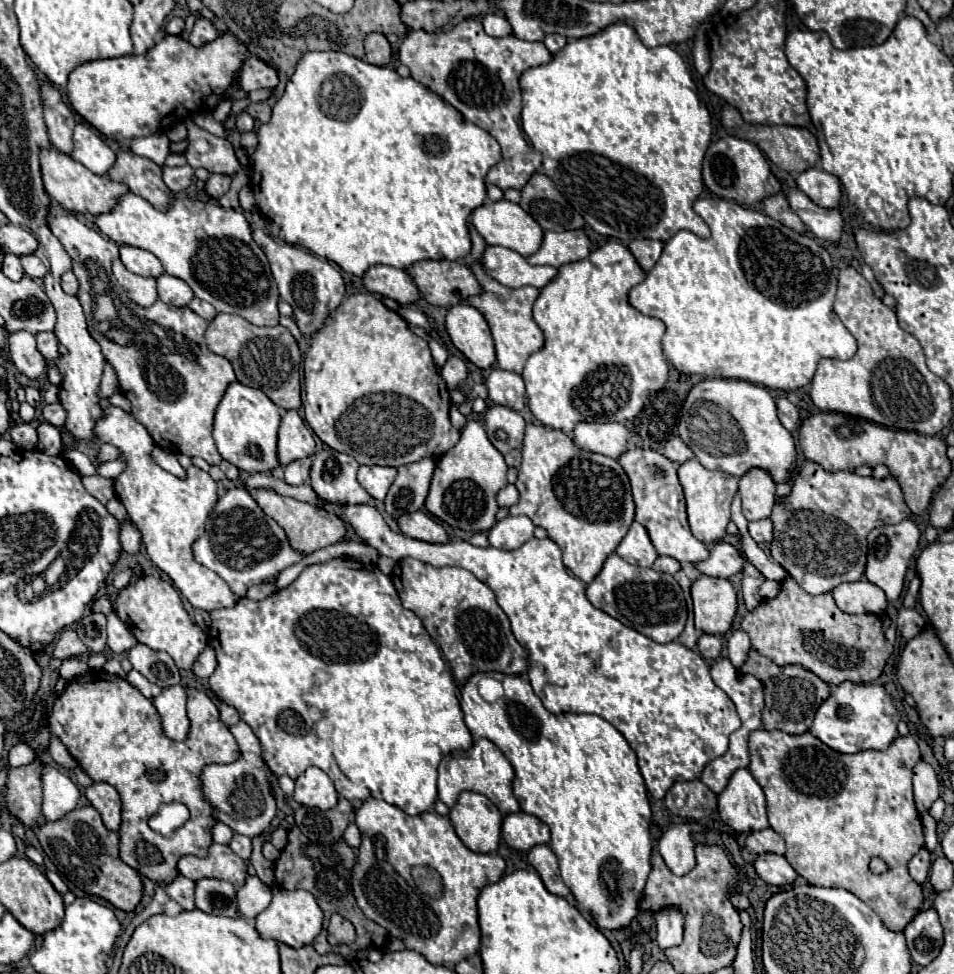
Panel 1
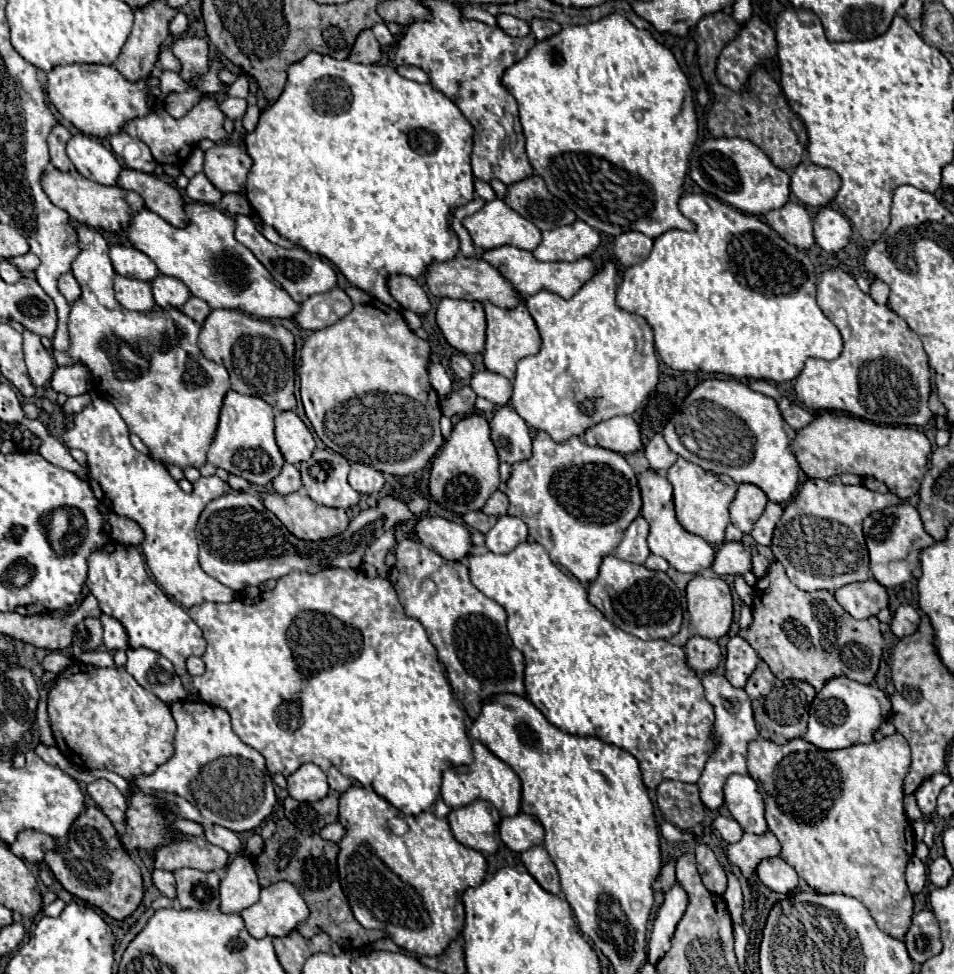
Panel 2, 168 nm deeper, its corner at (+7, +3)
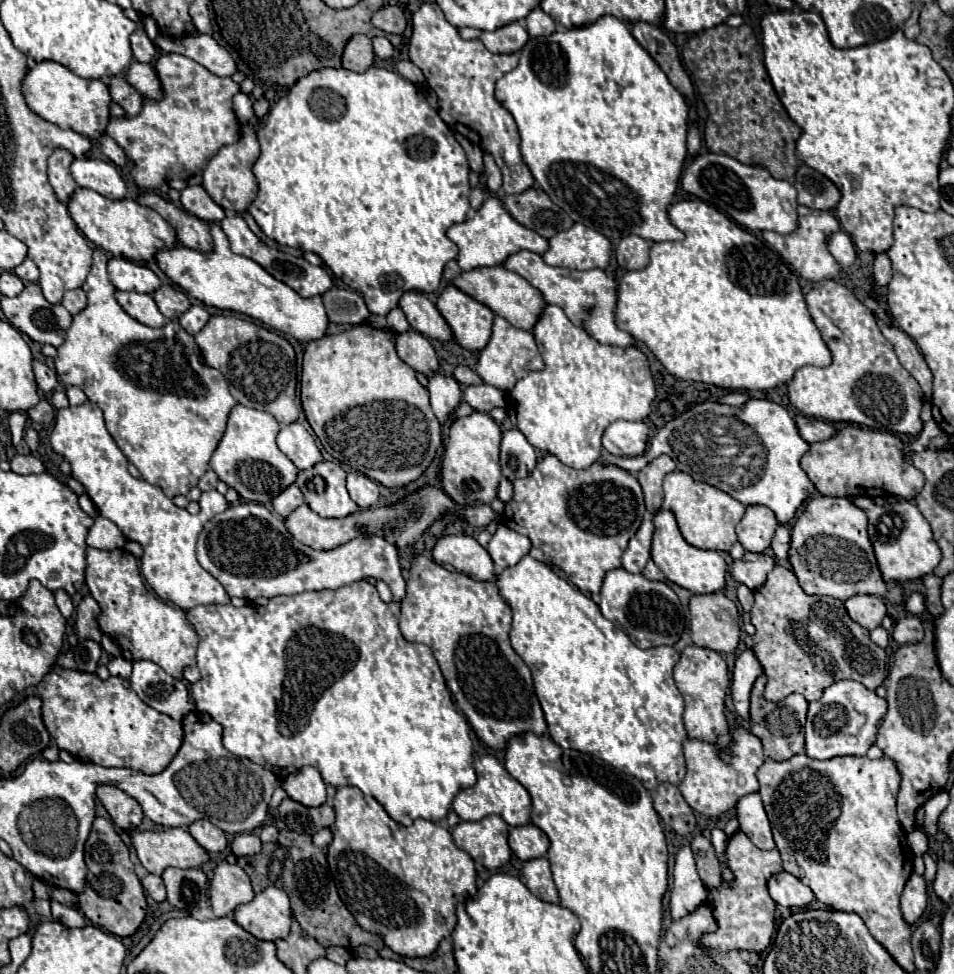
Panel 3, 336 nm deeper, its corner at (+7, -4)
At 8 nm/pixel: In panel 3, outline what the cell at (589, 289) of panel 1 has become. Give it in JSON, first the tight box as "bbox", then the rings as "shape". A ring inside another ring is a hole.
{"bbox":[508,305,656,469],"shape":[[[548,305],[534,327],[534,337],[544,359],[544,371],[528,373],[524,379],[516,383],[516,387],[508,393],[508,417],[516,417],[514,423],[522,431],[522,435],[540,451],[552,453],[564,465],[574,469],[588,469],[594,461],[598,461],[602,451],[602,433],[604,429],[616,421],[642,421],[652,411],[652,401],[656,397],[654,381],[650,373],[650,365],[646,355],[638,347],[610,347],[594,341],[584,329],[578,329],[560,307]]]}

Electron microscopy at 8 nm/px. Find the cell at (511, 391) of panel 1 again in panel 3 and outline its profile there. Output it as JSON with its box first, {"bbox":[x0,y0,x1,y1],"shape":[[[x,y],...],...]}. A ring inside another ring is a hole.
{"bbox":[462,385,504,411],"shape":[[[470,385],[462,389],[464,401],[476,411],[490,411],[494,407],[504,407],[504,393],[492,385]]]}

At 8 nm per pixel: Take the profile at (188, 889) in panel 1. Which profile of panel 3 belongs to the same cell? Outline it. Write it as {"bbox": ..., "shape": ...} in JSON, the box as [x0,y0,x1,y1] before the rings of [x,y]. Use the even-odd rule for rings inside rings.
{"bbox":[142,875,166,901],"shape":[[[146,875],[142,879],[142,887],[148,891],[148,895],[154,899],[154,901],[164,901],[166,899],[166,889],[164,889],[164,883],[158,875]]]}

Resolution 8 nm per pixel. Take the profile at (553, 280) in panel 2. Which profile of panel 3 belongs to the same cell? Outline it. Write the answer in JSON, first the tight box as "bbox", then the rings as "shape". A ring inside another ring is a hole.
{"bbox":[504,251,636,347],"shape":[[[518,251],[510,255],[504,263],[506,269],[522,275],[532,287],[536,287],[546,303],[558,305],[564,309],[566,317],[582,327],[592,339],[596,339],[602,345],[616,345],[616,347],[632,347],[636,345],[636,339],[620,331],[614,323],[614,307],[616,307],[616,279],[606,275],[602,269],[590,269],[590,271],[576,271],[576,269],[564,269],[564,267],[552,267],[546,265],[542,255],[532,251]]]}

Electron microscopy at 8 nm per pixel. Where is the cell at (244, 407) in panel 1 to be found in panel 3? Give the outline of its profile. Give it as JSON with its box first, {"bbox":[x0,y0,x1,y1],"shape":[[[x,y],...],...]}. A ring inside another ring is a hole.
{"bbox":[210,405,298,505],"shape":[[[236,405],[230,413],[228,427],[210,459],[210,465],[218,479],[224,481],[228,487],[236,489],[244,501],[268,505],[298,477],[298,469],[294,467],[294,463],[276,445],[278,431],[280,423],[270,413],[244,405]]]}

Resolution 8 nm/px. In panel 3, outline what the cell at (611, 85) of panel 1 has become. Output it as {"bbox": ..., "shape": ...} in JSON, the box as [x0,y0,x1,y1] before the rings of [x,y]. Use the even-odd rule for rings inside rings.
{"bbox":[496,15,688,245],"shape":[[[602,15],[596,23],[586,27],[576,27],[568,31],[556,31],[546,37],[532,37],[520,51],[518,67],[510,73],[506,73],[496,83],[496,101],[510,111],[514,117],[518,131],[520,131],[520,151],[524,161],[528,163],[534,179],[544,189],[544,193],[560,207],[564,209],[576,223],[584,223],[586,227],[592,227],[594,231],[600,231],[604,237],[608,237],[614,245],[626,237],[626,235],[640,235],[648,241],[680,241],[684,235],[670,223],[668,219],[668,205],[674,197],[674,191],[678,187],[684,159],[686,159],[686,133],[688,133],[688,105],[686,99],[670,85],[664,71],[658,67],[658,63],[650,57],[646,49],[632,37],[626,23],[616,19],[614,15]]]}

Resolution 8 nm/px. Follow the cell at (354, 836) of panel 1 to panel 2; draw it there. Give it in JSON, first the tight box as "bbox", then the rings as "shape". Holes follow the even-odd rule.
{"bbox":[320,822,344,842],"shape":[[[340,822],[328,824],[328,826],[324,826],[324,828],[320,830],[320,836],[322,836],[324,840],[330,840],[330,842],[340,842],[340,840],[344,838],[344,828],[342,828]]]}

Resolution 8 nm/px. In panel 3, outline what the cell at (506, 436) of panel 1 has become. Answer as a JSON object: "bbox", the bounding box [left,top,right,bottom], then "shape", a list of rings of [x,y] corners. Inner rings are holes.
{"bbox":[500,429,536,481],"shape":[[[508,429],[502,435],[500,467],[504,477],[510,481],[528,477],[536,467],[536,449],[518,429]]]}

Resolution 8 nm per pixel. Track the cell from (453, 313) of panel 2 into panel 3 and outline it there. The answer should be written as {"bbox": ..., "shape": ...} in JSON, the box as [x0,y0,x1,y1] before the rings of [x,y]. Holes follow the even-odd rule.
{"bbox":[436,285,494,351],"shape":[[[448,285],[440,293],[436,307],[452,327],[458,345],[470,351],[480,351],[488,343],[494,323],[492,309],[478,303],[456,285]]]}

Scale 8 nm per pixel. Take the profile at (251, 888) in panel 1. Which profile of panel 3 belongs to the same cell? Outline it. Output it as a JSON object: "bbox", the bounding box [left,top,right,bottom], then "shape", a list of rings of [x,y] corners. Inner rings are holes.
{"bbox":[210,861,254,917],"shape":[[[222,861],[210,879],[210,905],[216,917],[232,917],[240,903],[252,901],[254,891],[246,871],[236,865]]]}

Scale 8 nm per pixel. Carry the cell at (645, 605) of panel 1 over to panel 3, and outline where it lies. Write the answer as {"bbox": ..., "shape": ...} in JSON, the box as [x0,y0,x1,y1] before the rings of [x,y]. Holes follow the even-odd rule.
{"bbox":[600,569,686,649],"shape":[[[612,569],[606,573],[600,591],[600,611],[608,621],[622,629],[630,637],[630,641],[640,649],[674,645],[686,625],[678,595],[668,587],[668,583],[648,581],[642,573],[632,575],[626,569]]]}

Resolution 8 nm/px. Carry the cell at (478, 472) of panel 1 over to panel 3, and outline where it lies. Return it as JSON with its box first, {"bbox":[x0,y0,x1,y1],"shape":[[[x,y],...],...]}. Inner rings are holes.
{"bbox":[442,411,502,507],"shape":[[[474,411],[470,417],[462,417],[452,423],[442,463],[442,487],[458,505],[472,507],[478,503],[490,503],[496,497],[496,489],[502,479],[498,459],[500,439],[502,431],[488,413]]]}

